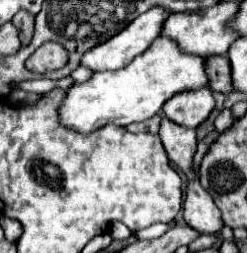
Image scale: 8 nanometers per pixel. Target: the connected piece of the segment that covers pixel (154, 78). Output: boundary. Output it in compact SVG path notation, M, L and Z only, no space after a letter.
M158 37L138 59L128 63L118 71L94 73L84 83L74 83L66 89L64 99L58 107L58 119L62 127L78 131L80 135L90 135L110 123L128 125L134 121L146 121L154 117L166 99L174 93L198 89L208 83L204 73L204 57L182 53L174 41Z

